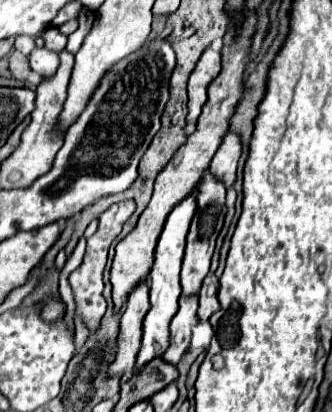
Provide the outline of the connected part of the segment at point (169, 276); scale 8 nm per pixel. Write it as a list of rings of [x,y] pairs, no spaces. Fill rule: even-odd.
[[[198,186],[180,202],[174,206],[174,210],[168,214],[164,230],[158,238],[158,246],[154,252],[154,264],[150,270],[150,310],[144,318],[144,334],[142,334],[142,346],[138,352],[136,360],[136,370],[140,370],[148,360],[162,356],[164,348],[168,348],[168,324],[178,312],[178,298],[180,298],[180,264],[184,256],[184,244],[186,244],[186,234],[190,230],[190,222],[196,214],[196,196],[198,196]]]

